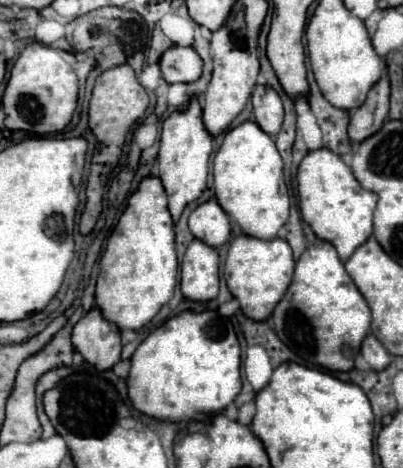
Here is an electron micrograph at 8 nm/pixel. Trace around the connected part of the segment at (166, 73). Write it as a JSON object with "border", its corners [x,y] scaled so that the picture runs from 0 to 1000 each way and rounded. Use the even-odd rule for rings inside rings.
{"border":[[[424,98],[419,107],[404,111],[395,128],[400,154],[409,175],[479,175],[499,162],[504,132],[494,115],[479,103],[449,103],[449,98]]]}

